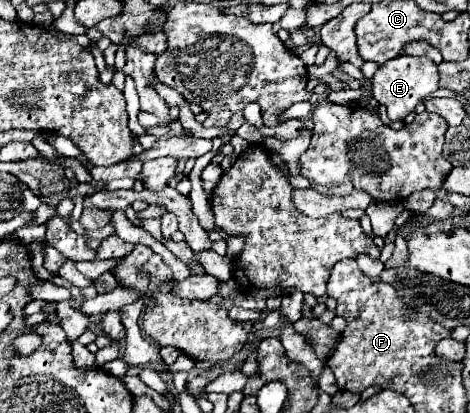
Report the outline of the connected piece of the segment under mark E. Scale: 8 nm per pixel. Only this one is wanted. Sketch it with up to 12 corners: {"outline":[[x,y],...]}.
{"outline":[[399,55],[377,69],[373,97],[391,121],[439,89],[437,65]]}

